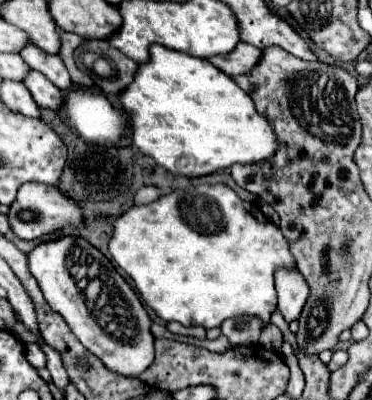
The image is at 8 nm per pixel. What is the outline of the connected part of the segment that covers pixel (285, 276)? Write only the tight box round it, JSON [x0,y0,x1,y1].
[275,267,309,323]

